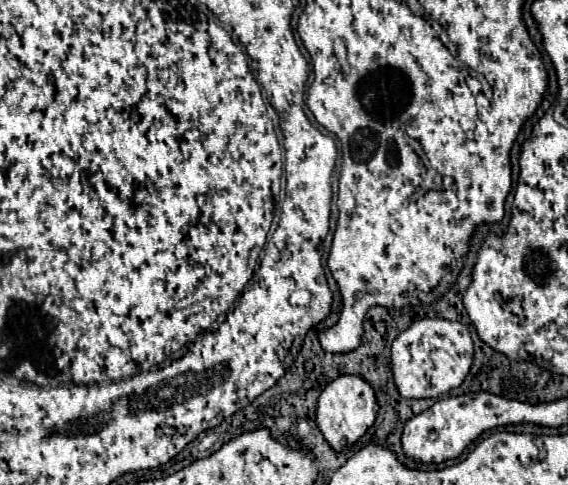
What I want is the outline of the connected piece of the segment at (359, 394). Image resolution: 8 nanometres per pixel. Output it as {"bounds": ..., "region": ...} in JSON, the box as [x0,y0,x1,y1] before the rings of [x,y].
{"bounds":[317,376,379,452],"region":[[[339,376],[333,380],[319,396],[317,402],[317,426],[323,432],[325,440],[333,450],[341,452],[347,446],[353,446],[375,422],[379,412],[379,404],[371,384],[361,376]]]}

